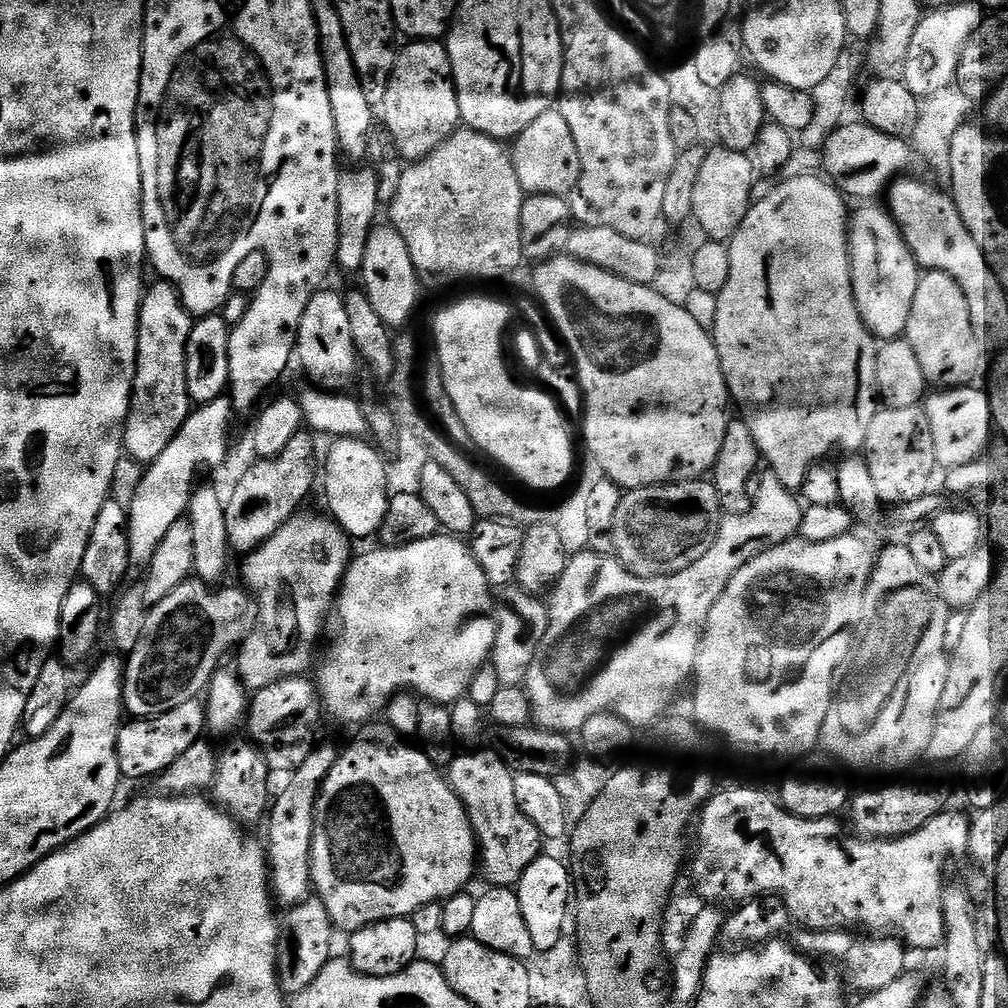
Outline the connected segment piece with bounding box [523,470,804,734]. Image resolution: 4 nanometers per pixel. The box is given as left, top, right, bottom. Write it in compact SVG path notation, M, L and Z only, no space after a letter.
M765 471L765 476L760 480L760 489L755 489L754 499L750 510L745 513L734 513L725 515L720 522L720 528L716 532L714 542L706 550L706 554L702 554L702 558L698 558L694 563L687 564L685 568L678 572L669 572L666 576L639 576L630 570L626 570L624 565L616 559L615 555L605 554L600 550L587 550L588 552L580 552L569 559L566 570L560 575L554 587L551 589L550 597L547 601L548 605L548 621L546 622L546 630L542 634L542 638L538 642L538 650L534 650L534 662L530 662L530 670L526 674L523 687L528 694L528 701L532 707L532 720L539 727L548 728L551 732L563 732L565 734L579 733L583 729L584 724L594 718L594 714L599 712L612 712L616 716L620 716L627 724L639 726L639 724L648 724L651 720L656 720L668 707L672 704L672 699L676 696L676 691L683 686L684 683L691 681L694 676L696 666L696 652L700 648L700 638L704 634L704 624L708 620L710 610L714 606L714 602L718 602L718 598L722 594L722 590L726 590L726 586L730 582L730 578L734 578L734 574L742 566L746 566L746 562L750 562L760 552L764 552L767 548L772 548L776 544L785 544L787 540L793 539L800 531L800 523L804 517L804 508L802 500L793 489L787 488L778 480L772 471Z

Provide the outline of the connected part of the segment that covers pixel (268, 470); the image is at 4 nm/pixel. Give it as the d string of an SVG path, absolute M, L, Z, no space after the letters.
M301 430L296 436L290 438L290 442L286 442L286 446L282 446L282 450L278 454L274 454L274 458L257 459L256 464L250 465L241 474L240 481L232 488L232 497L227 497L224 506L228 547L233 553L247 554L256 551L290 517L297 515L303 509L300 507L303 506L304 499L311 494L312 487L315 484L317 487L318 484L318 456L316 460L316 444L311 438L313 439L307 431Z

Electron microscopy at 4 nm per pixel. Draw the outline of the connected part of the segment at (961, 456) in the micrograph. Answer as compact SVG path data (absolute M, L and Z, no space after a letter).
M976 386L936 390L927 397L926 411L930 418L930 431L934 434L934 454L941 469L960 468L963 464L977 459L989 447L987 444L992 432L994 436L992 401L989 393L985 389L983 392L980 388L972 387Z

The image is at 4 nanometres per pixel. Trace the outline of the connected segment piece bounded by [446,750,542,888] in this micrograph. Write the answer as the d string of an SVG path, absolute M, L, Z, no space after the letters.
M499 751L468 752L465 756L453 755L446 768L448 783L458 794L458 798L468 811L472 823L472 833L476 835L478 849L478 868L497 888L512 888L520 883L526 866L542 855L542 837L538 826L522 814L518 798L514 798L516 777Z

